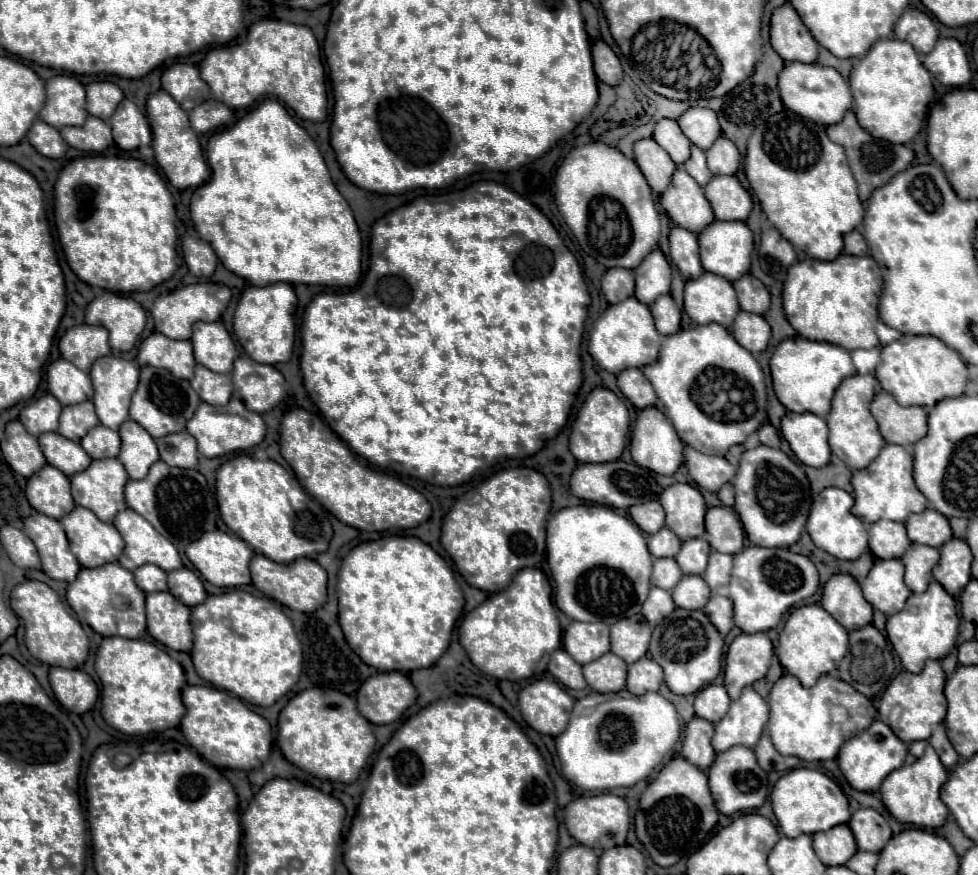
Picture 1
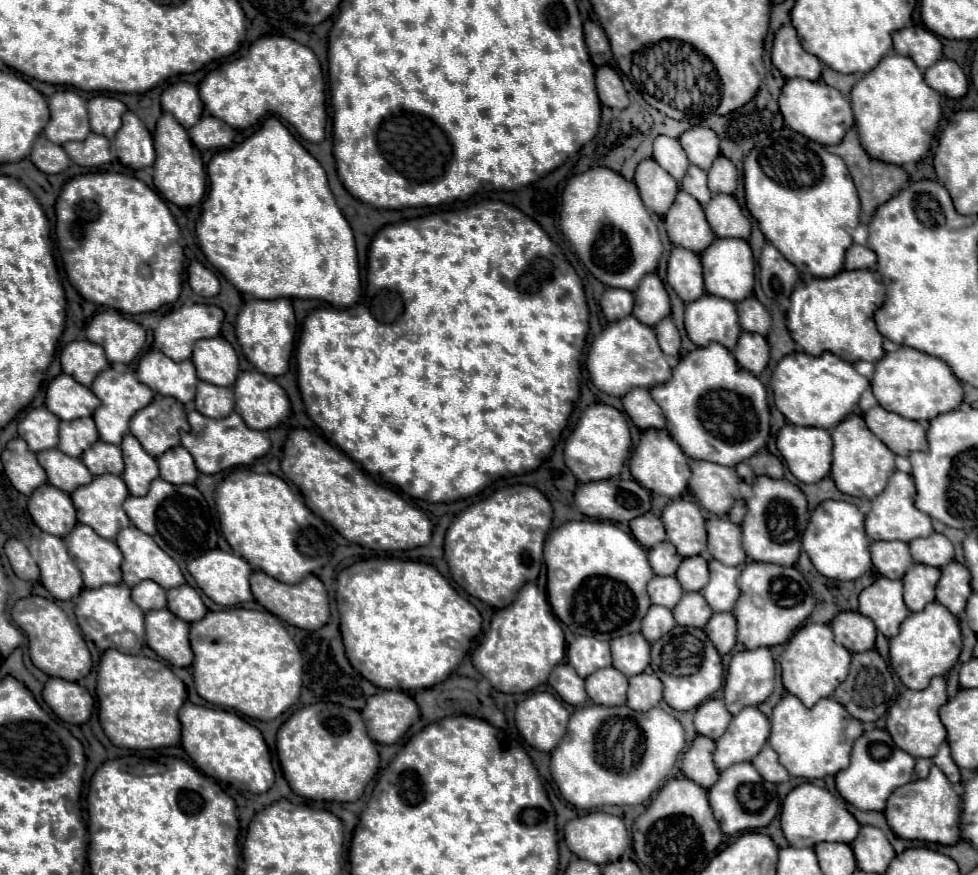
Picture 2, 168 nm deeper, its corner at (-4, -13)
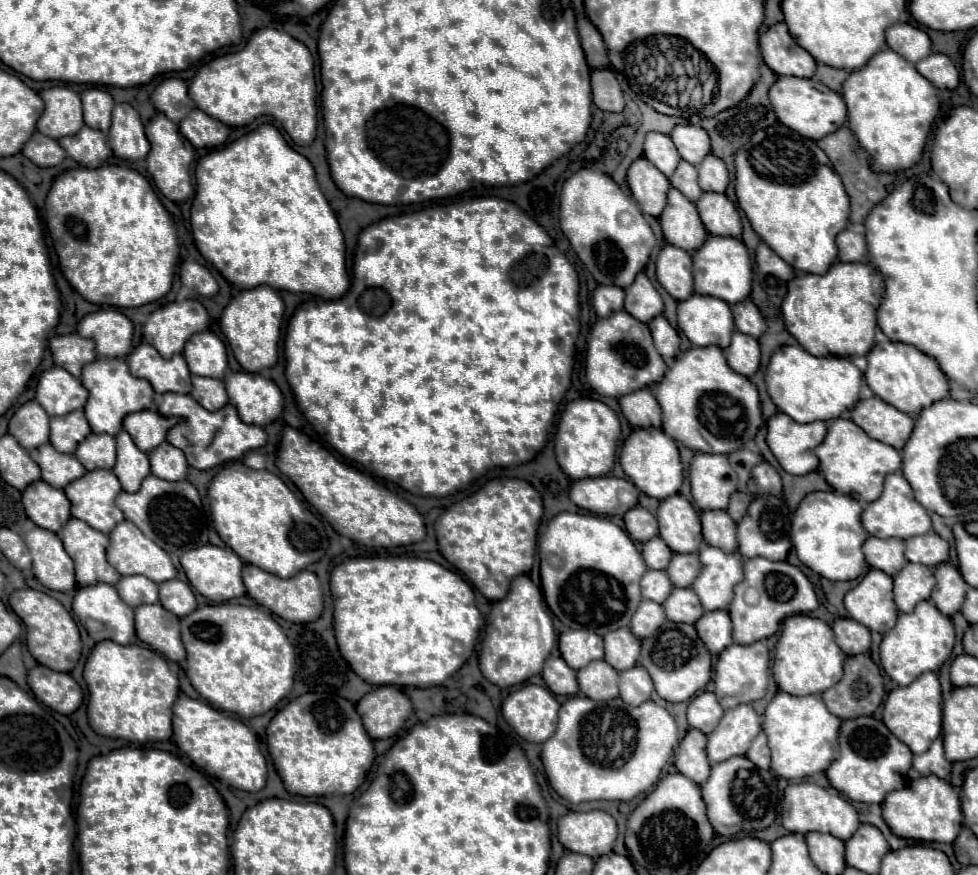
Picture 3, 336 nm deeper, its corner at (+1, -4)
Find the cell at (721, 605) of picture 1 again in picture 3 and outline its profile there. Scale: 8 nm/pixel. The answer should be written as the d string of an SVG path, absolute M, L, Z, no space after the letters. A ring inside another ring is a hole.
M726 610L704 612L704 616L696 622L696 630L712 654L720 654L732 644L732 624Z

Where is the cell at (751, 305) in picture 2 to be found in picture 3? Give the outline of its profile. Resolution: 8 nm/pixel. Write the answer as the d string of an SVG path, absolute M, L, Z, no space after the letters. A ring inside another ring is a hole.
M750 298L734 304L732 306L732 314L734 314L734 322L736 322L736 330L738 332L750 334L754 338L760 338L764 334L766 322L764 322L760 310L756 308L756 304Z

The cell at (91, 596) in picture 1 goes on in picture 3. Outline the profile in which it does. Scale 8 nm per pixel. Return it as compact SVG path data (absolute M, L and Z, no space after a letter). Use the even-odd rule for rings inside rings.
M98 582L92 586L84 586L76 590L72 610L78 616L80 624L88 630L88 634L100 642L100 640L114 640L118 644L134 644L136 642L136 630L134 630L134 608L130 608L122 598L118 596L116 588L106 582Z

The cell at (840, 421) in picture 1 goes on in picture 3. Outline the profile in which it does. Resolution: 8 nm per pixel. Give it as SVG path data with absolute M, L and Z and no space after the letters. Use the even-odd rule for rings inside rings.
M836 418L832 422L826 438L814 452L820 458L820 472L824 474L826 482L834 490L842 494L854 494L864 502L872 502L874 498L878 498L886 474L896 472L902 466L902 456L892 446L870 438L858 424L846 418Z

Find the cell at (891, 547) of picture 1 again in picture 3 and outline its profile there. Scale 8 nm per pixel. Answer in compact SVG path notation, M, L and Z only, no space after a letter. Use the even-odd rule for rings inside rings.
M870 536L864 546L862 552L866 556L866 562L872 568L878 568L890 576L898 574L898 570L902 570L902 566L906 564L906 556L904 556L904 540L900 538L876 538Z

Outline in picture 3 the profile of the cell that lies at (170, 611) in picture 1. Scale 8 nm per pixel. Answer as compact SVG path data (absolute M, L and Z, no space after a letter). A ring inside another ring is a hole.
M142 604L136 610L136 636L172 662L184 662L186 650L180 640L180 618L160 604Z

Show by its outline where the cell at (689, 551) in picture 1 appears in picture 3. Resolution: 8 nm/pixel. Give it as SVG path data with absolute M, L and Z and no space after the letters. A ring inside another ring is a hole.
M674 554L670 566L666 568L666 574L674 586L690 586L698 576L698 570L698 554Z

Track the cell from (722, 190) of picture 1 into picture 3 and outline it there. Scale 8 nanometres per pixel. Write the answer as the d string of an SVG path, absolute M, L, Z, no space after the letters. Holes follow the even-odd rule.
M702 194L696 202L698 212L702 214L702 222L710 234L740 238L742 222L736 206L726 198L726 194Z

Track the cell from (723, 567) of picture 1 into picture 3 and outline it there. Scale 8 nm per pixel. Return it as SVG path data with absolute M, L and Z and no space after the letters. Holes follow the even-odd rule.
M714 546L700 550L700 576L692 590L706 610L726 610L734 596L734 586L742 582L742 560L738 554L726 554Z

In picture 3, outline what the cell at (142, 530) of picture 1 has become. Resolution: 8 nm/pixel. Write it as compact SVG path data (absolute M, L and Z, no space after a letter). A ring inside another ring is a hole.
M130 520L120 522L120 524L110 532L108 562L110 562L122 576L142 574L142 576L150 578L150 580L156 582L156 584L176 578L176 568L174 568L170 556L168 556L154 540L150 540L148 536L144 536L144 534L140 532L140 528L134 526Z

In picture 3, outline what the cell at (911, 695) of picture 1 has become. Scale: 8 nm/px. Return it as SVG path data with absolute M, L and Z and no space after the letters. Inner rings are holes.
M924 672L912 684L894 688L884 702L884 724L898 740L906 742L914 754L926 752L932 740L940 736L942 728L942 692L938 676L934 672Z

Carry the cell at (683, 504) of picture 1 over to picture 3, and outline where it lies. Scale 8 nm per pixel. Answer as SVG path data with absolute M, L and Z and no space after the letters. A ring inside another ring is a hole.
M682 494L662 500L656 516L660 522L660 538L674 552L698 552L702 544L700 516Z

